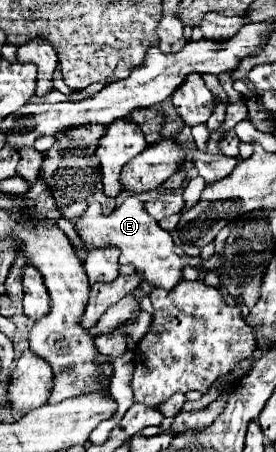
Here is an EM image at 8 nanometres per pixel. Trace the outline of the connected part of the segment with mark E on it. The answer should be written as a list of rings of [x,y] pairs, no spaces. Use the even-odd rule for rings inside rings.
[[[129,196],[121,206],[117,206],[111,214],[103,214],[99,204],[91,204],[83,216],[79,218],[79,222],[75,222],[75,230],[81,238],[83,250],[97,250],[97,248],[107,248],[107,246],[115,246],[121,250],[121,264],[133,264],[137,268],[137,272],[141,272],[145,276],[145,280],[153,282],[159,288],[171,290],[177,286],[177,282],[183,280],[181,276],[181,268],[183,264],[189,266],[199,266],[201,258],[195,256],[185,256],[183,248],[179,244],[173,242],[171,234],[167,230],[163,230],[143,208],[143,202],[135,196]]]

